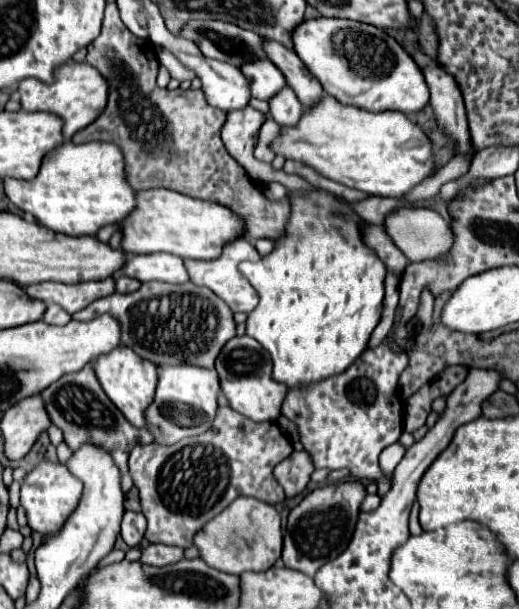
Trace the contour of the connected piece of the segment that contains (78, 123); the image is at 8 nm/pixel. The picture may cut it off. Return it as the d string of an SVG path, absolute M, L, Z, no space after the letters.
M66 61L64 65L56 67L54 83L46 85L46 83L40 83L38 79L24 79L18 85L18 95L24 111L46 111L46 113L58 115L64 121L64 127L62 127L64 139L72 139L76 131L80 131L82 127L88 127L104 111L108 87L102 75L88 63Z

